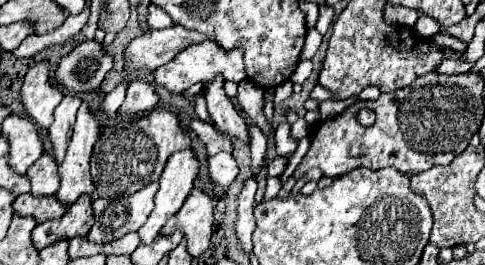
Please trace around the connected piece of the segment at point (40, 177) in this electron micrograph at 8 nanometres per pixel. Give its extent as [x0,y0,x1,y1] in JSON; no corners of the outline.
[27,154,59,196]

